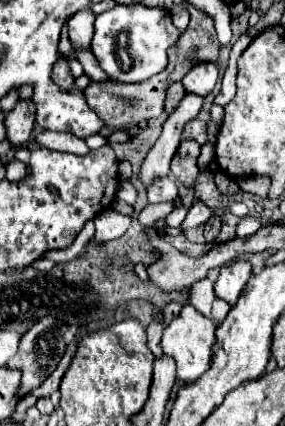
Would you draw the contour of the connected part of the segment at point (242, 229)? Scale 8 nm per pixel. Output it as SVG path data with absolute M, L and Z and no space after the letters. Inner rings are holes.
M244 216L244 218L238 222L236 236L240 236L240 238L246 238L246 236L254 234L254 232L256 232L260 226L262 226L260 218L254 218L254 216Z

